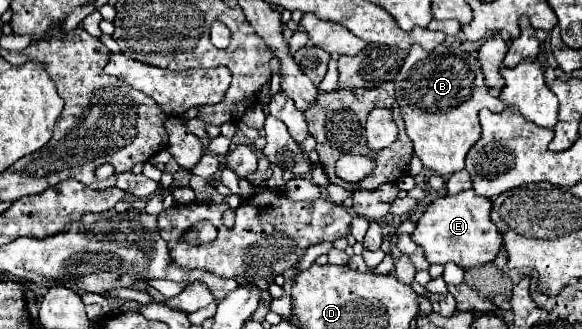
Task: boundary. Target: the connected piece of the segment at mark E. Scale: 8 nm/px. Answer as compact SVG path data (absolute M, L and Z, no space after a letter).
M464 190L454 196L440 196L428 204L410 236L424 250L424 256L430 264L454 262L460 268L482 266L492 262L502 248L502 236L490 222L490 208L490 198L476 196L474 190Z

